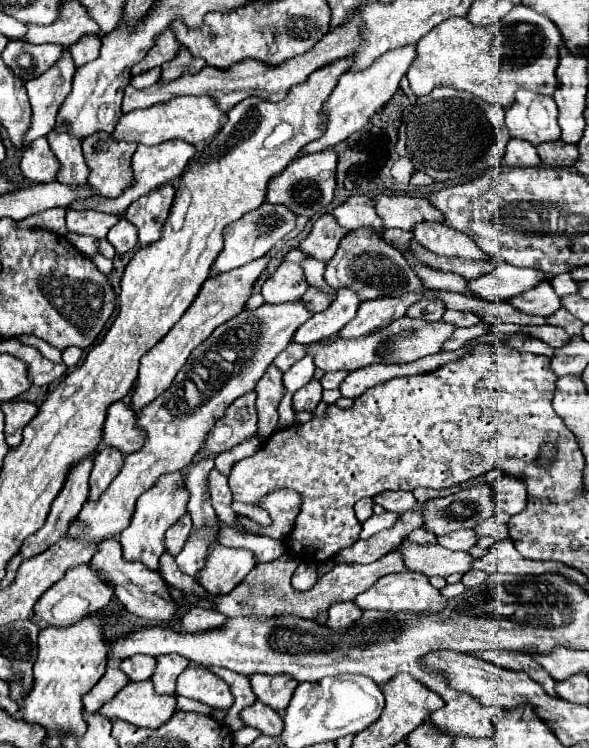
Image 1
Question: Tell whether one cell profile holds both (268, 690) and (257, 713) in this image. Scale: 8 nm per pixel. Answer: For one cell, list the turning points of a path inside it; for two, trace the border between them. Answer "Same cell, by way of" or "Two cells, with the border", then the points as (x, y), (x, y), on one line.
Two cells, with the border (257, 699), (260, 700), (260, 702), (266, 704), (266, 706), (272, 708), (272, 710), (278, 711), (282, 715)

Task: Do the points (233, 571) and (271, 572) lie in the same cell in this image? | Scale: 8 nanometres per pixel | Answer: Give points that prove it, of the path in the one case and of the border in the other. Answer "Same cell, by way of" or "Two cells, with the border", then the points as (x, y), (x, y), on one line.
Two cells, with the border (209, 595), (223, 596), (232, 592), (238, 584), (243, 583), (257, 563)

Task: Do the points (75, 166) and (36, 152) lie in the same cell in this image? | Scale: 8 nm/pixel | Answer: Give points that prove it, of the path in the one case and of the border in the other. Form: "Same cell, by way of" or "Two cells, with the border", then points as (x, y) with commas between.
Two cells, with the border (45, 137), (47, 138), (48, 144), (50, 145), (52, 152), (54, 152), (59, 162), (59, 172), (57, 181)

